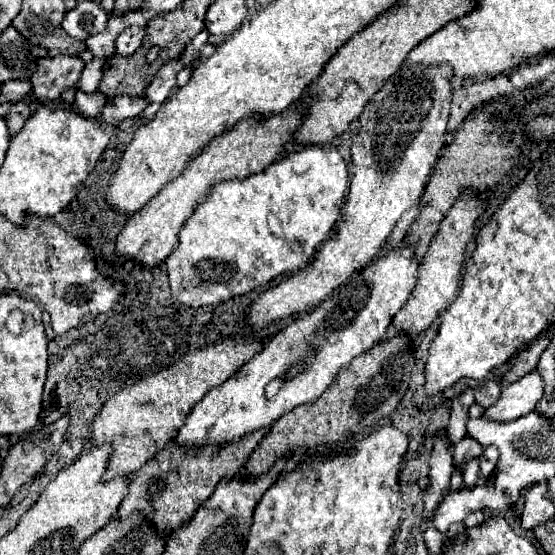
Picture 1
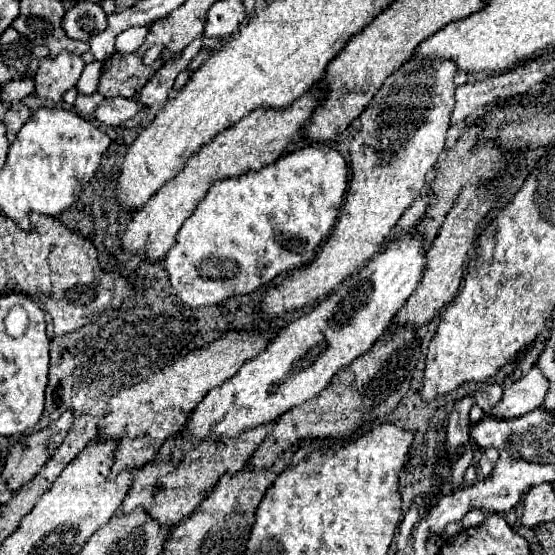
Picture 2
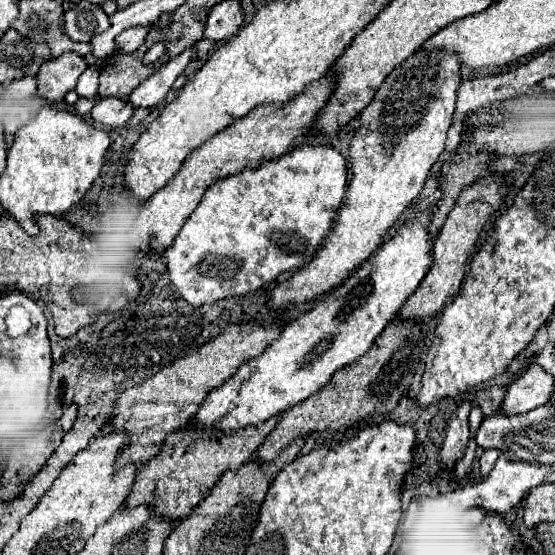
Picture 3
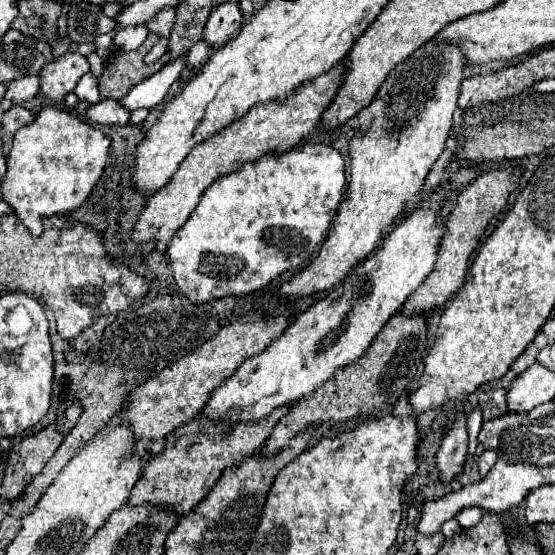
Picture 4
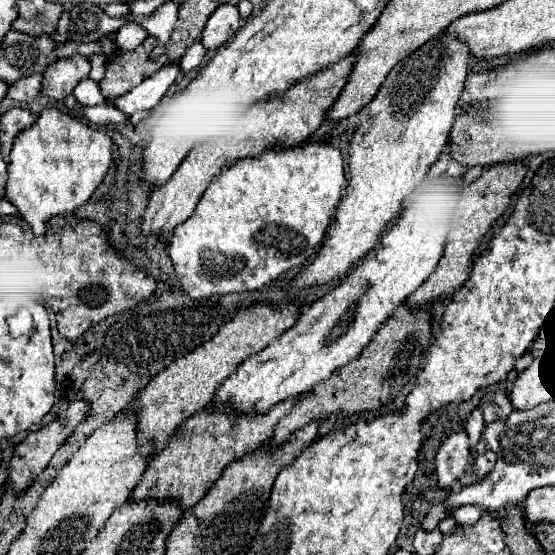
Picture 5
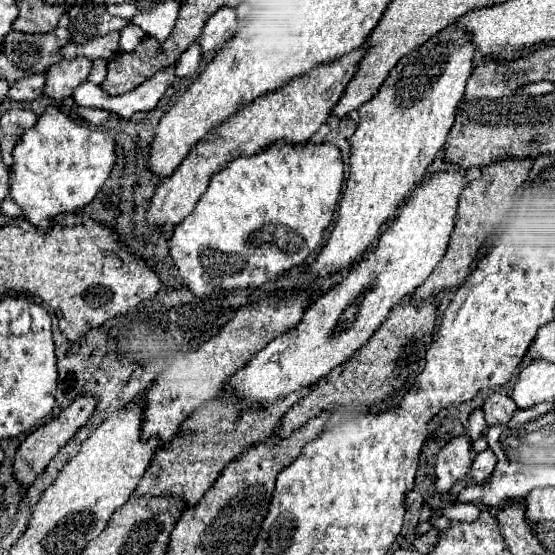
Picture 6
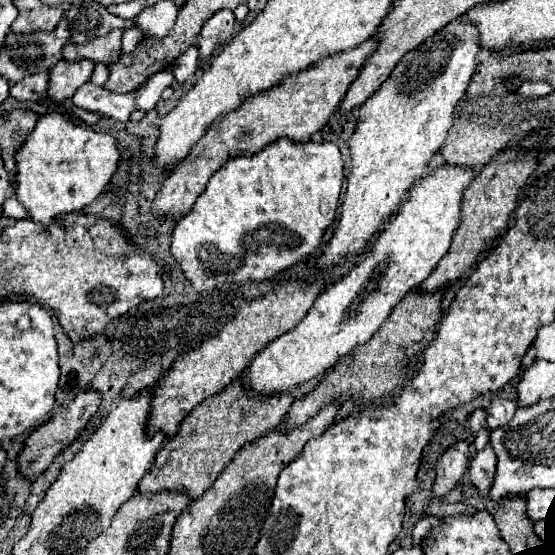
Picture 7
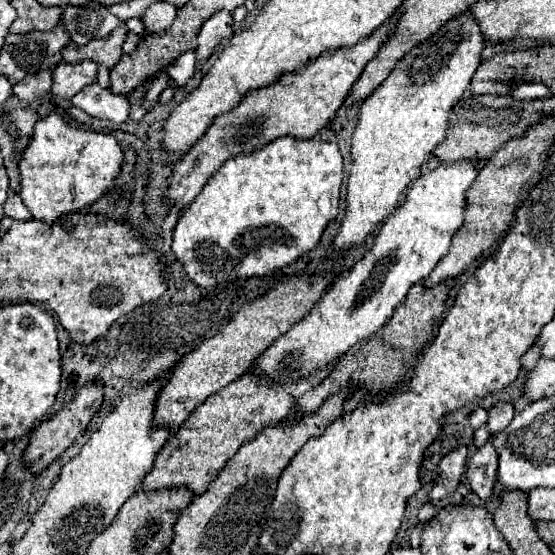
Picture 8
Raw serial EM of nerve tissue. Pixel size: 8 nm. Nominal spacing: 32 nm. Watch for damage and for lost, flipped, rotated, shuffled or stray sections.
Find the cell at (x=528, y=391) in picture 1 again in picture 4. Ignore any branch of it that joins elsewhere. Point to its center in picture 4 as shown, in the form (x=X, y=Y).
(x=538, y=385)

